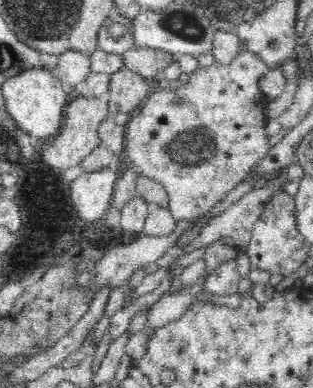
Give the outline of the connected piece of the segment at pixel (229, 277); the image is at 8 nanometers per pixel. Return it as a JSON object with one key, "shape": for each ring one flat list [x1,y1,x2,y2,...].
{"shape":[[230,260,209,274,205,281,205,291,214,298,233,298,233,294,238,291,239,282,236,260]]}

